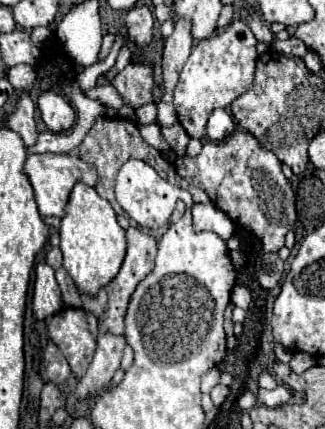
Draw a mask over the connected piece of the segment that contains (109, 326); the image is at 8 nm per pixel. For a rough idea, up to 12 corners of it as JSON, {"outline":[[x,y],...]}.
{"outline":[[140,227],[126,231],[128,251],[108,283],[100,333],[124,333],[136,285],[154,269],[158,239]]}

